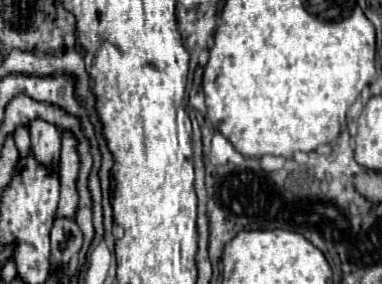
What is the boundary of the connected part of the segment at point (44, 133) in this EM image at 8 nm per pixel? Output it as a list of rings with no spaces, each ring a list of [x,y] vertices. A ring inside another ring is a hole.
[[[36,118],[30,124],[30,134],[32,134],[32,154],[38,156],[42,164],[54,164],[54,160],[60,158],[60,140],[56,126],[52,122]]]

